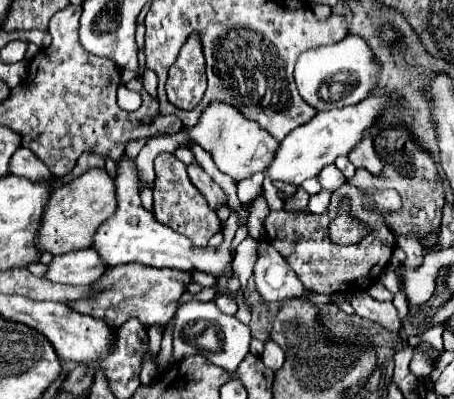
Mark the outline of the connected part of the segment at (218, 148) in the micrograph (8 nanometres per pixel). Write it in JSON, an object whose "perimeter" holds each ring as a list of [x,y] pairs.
{"perimeter":[[[215,100],[201,112],[199,124],[195,124],[195,128],[183,128],[179,134],[173,134],[173,136],[155,136],[141,148],[139,156],[135,158],[137,172],[139,172],[139,192],[143,188],[153,189],[155,186],[154,160],[157,154],[161,154],[161,152],[173,154],[177,148],[181,148],[181,146],[191,148],[193,144],[207,150],[211,154],[215,166],[223,174],[231,176],[235,182],[245,180],[245,178],[253,176],[255,172],[261,172],[271,162],[271,156],[273,156],[275,148],[279,146],[279,142],[271,134],[263,132],[259,128],[259,124],[255,124],[253,120],[245,120],[245,116],[239,112],[239,108]]]}

